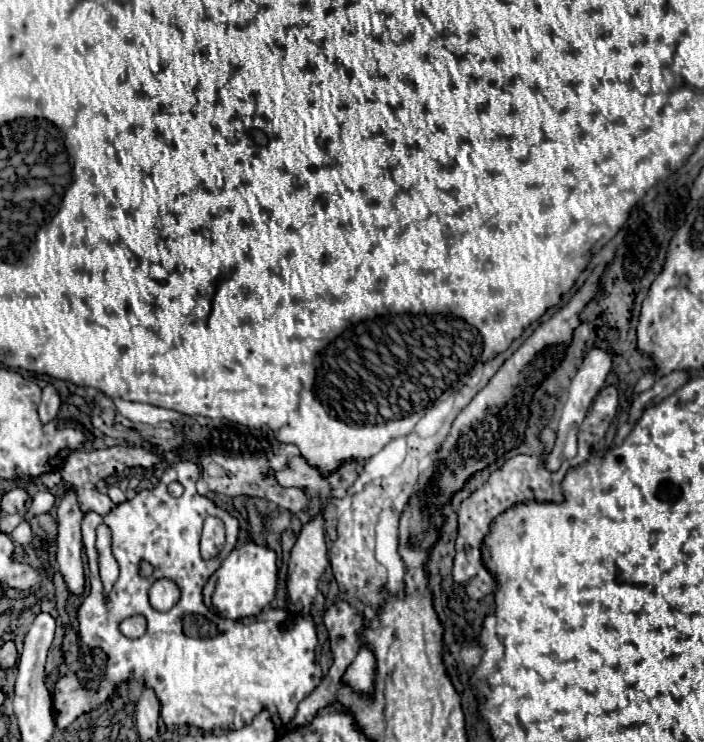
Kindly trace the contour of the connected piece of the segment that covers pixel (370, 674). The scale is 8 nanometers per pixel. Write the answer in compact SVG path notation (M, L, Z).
M361 647L355 661L349 665L343 681L359 693L373 693L375 679L375 657L367 647Z

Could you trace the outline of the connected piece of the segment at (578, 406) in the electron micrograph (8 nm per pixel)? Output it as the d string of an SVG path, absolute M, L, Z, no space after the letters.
M593 349L593 351L585 357L581 369L577 371L577 375L575 375L573 381L571 381L571 387L569 387L569 393L567 393L567 401L563 403L561 413L559 413L557 433L555 433L555 435L557 435L557 437L555 437L555 445L553 445L553 449L549 451L547 461L545 461L545 469L547 469L547 471L553 471L553 473L559 471L559 467L561 467L561 463L563 463L565 459L573 459L573 457L577 455L577 431L579 431L579 427L581 427L581 423L583 423L583 419L585 419L585 415L587 415L587 411L589 411L593 399L597 397L597 393L599 393L601 387L605 385L605 377L607 377L609 369L611 369L611 355L609 355L607 351L603 351L603 349Z

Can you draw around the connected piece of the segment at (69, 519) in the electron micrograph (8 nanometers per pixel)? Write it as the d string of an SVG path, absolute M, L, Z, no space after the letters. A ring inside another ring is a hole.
M73 489L65 491L57 509L57 565L63 581L73 595L85 591L85 571L83 571L83 543L81 543L81 519L77 495Z

